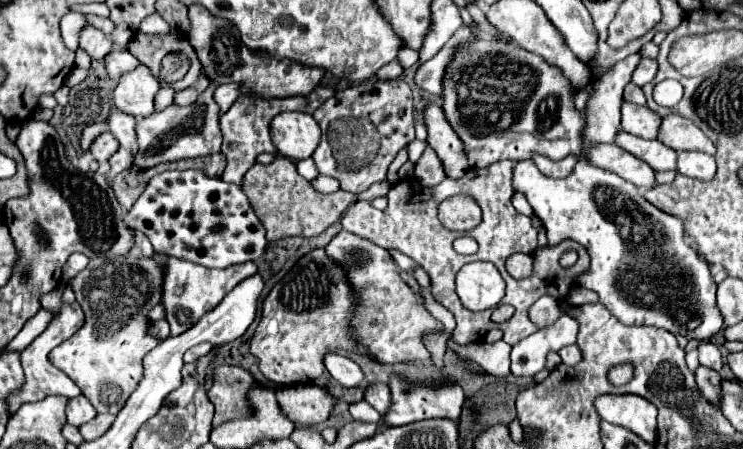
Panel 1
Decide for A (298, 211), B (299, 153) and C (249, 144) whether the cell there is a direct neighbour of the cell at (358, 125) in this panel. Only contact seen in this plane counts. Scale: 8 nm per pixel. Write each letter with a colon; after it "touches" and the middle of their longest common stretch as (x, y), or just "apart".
A: touches (361, 191)
B: touches (320, 131)
C: touches (324, 101)

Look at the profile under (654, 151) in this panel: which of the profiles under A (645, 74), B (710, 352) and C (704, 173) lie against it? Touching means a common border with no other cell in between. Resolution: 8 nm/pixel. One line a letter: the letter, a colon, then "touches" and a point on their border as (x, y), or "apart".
A: apart
B: apart
C: touches (676, 161)

